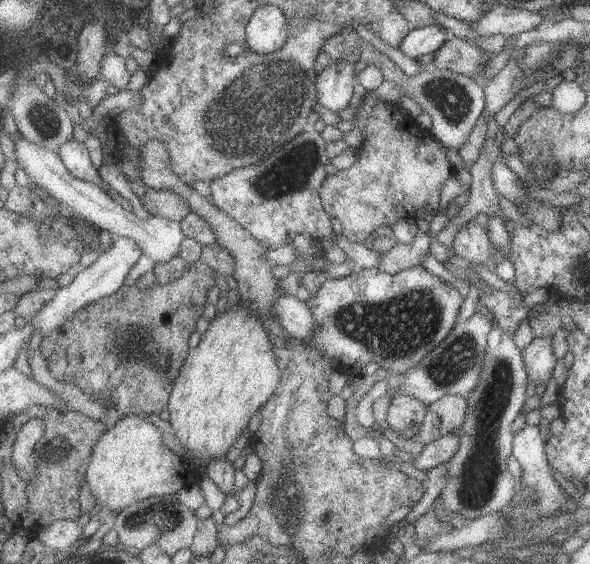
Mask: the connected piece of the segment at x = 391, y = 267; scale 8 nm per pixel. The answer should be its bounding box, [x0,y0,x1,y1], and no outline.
[380,229,433,274]

